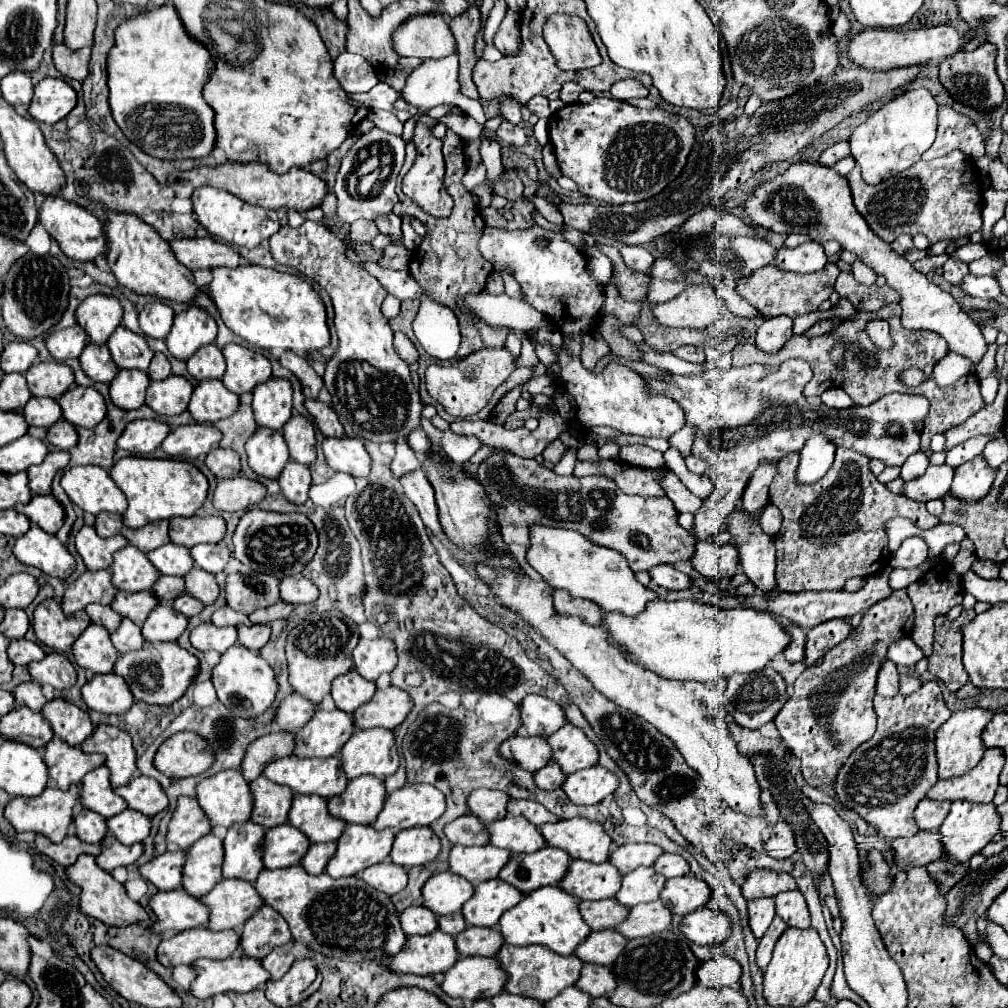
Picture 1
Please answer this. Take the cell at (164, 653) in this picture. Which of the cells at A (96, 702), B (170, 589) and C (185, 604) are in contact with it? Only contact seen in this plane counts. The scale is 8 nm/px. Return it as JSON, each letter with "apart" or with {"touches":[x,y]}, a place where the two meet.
{"A":{"touches":[124,682]},"B":"apart","C":"apart"}

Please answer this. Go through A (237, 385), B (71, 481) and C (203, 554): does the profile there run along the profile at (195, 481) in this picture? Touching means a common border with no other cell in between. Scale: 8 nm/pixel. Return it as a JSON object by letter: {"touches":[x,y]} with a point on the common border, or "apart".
{"A":"apart","B":{"touches":[119,490]},"C":"apart"}

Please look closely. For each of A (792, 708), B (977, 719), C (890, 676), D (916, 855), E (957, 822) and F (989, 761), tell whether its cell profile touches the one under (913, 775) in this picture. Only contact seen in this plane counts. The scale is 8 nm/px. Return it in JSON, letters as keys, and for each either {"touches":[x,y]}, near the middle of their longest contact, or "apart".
{"A":{"touches":[863,741]},"B":{"touches":[934,744]},"C":{"touches":[886,695]},"D":{"touches":[907,837]},"E":"apart","F":{"touches":[931,787]}}

